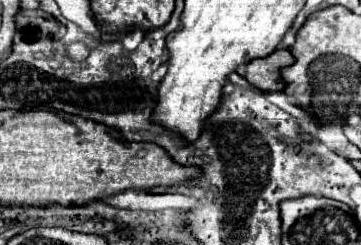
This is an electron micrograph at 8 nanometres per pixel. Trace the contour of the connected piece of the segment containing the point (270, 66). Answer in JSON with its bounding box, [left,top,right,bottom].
[246,50,294,92]

